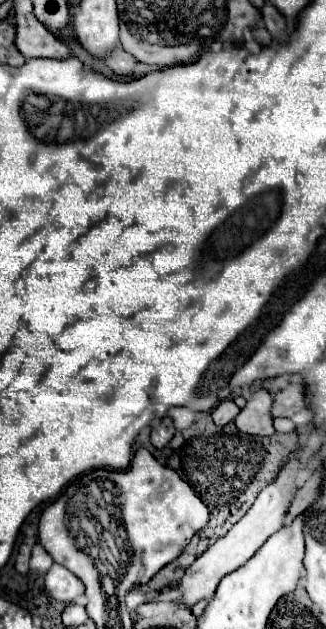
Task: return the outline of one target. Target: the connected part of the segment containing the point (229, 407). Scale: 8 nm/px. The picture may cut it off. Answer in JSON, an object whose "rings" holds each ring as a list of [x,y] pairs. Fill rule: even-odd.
{"rings":[[[222,401],[216,409],[212,409],[212,421],[214,421],[216,425],[226,425],[226,423],[230,423],[230,421],[236,419],[238,411],[240,411],[240,409],[236,407],[234,401]]]}

